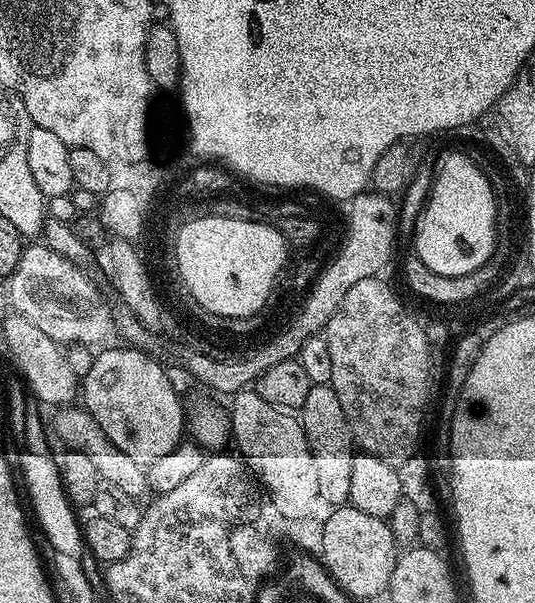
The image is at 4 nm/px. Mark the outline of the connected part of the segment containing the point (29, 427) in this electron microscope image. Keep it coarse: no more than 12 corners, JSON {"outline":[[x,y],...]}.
{"outline":[[27,400],[20,469],[53,552],[86,555],[82,525],[64,489],[48,487],[56,467],[37,400]]}

